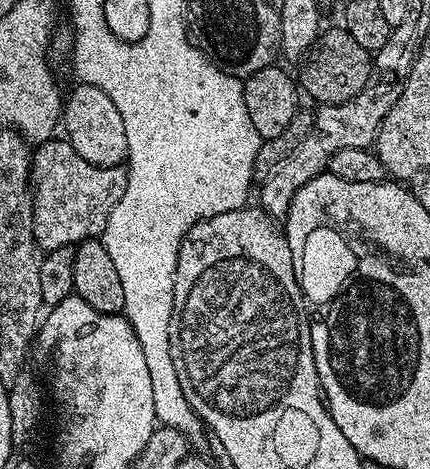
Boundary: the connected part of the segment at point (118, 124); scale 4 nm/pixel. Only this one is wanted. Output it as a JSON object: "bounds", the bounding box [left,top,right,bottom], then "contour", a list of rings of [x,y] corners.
{"bounds":[63,82,129,167],"contour":[[[78,82],[73,92],[68,92],[63,103],[64,134],[83,157],[83,161],[91,161],[91,165],[100,167],[120,167],[126,162],[129,150],[127,149],[127,133],[123,129],[123,117],[119,117],[119,109],[115,109],[115,101],[90,83]]]}

